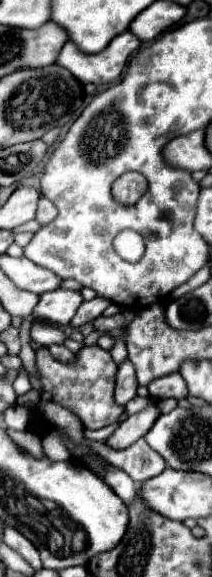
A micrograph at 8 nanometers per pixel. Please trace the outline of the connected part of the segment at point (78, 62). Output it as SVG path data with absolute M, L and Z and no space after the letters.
M130 32L116 36L98 54L82 54L74 48L74 44L66 42L58 54L56 64L70 70L72 76L82 84L110 84L122 74L130 54L138 46L140 40Z

